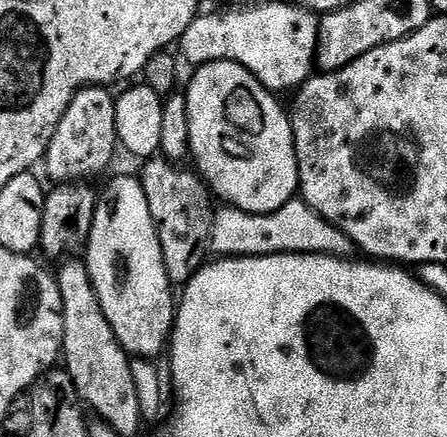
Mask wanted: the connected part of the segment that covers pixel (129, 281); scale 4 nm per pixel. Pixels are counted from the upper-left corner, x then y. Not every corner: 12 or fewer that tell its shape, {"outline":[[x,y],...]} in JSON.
{"outline":[[138,176],[98,194],[85,264],[132,358],[168,348],[177,297]]}

